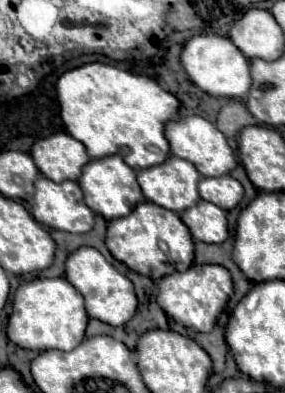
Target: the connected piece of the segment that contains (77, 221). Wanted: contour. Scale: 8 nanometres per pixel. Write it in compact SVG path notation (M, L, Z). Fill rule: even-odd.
M38 176L34 182L32 214L48 228L64 232L88 232L94 226L94 212L84 204L84 194L78 182L52 182Z

